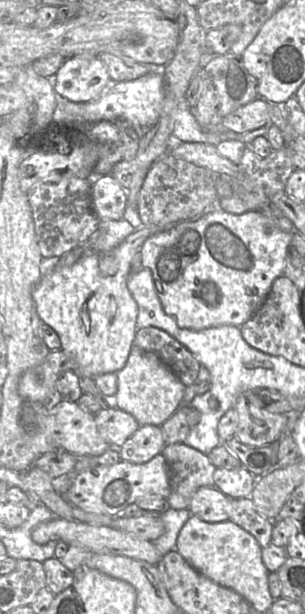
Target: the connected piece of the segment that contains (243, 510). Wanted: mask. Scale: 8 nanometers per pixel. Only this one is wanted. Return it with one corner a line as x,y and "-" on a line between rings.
250,497
231,500
228,521
249,532
262,548
271,544
274,522
256,511

